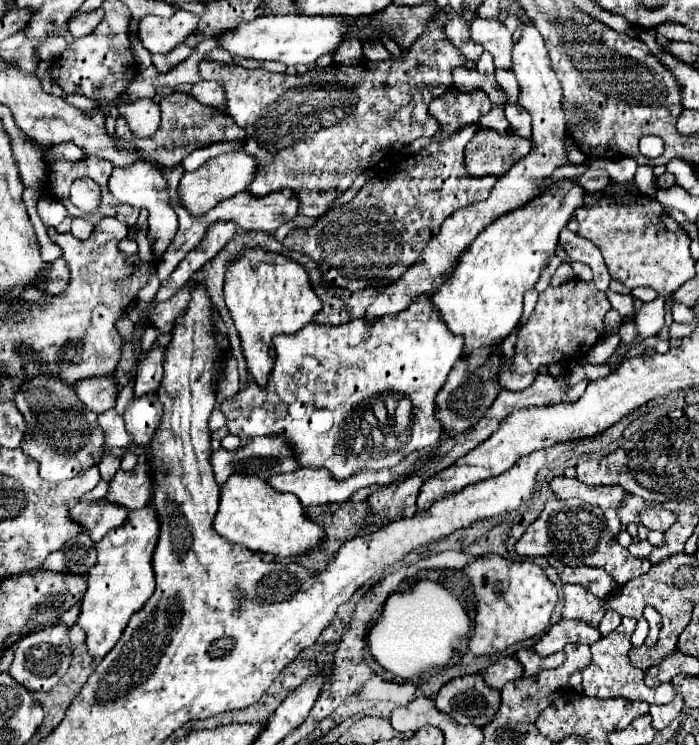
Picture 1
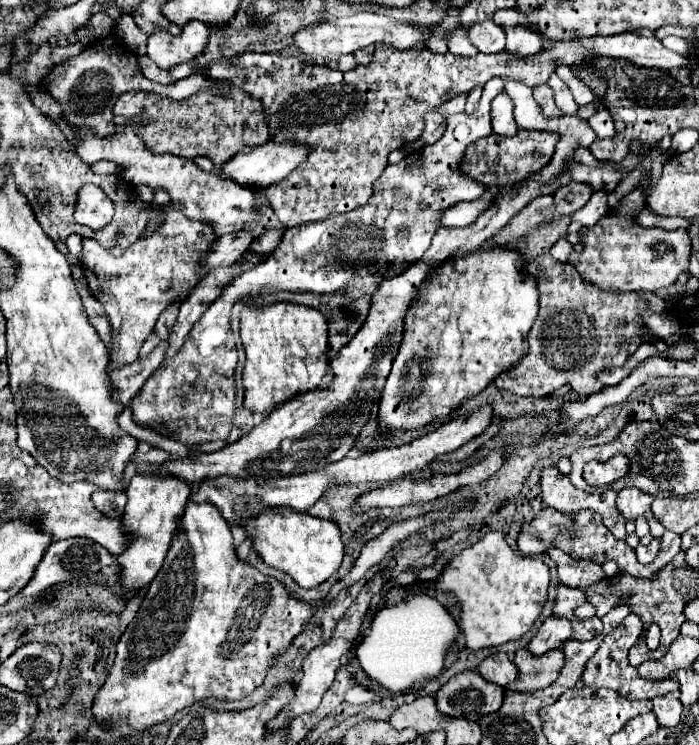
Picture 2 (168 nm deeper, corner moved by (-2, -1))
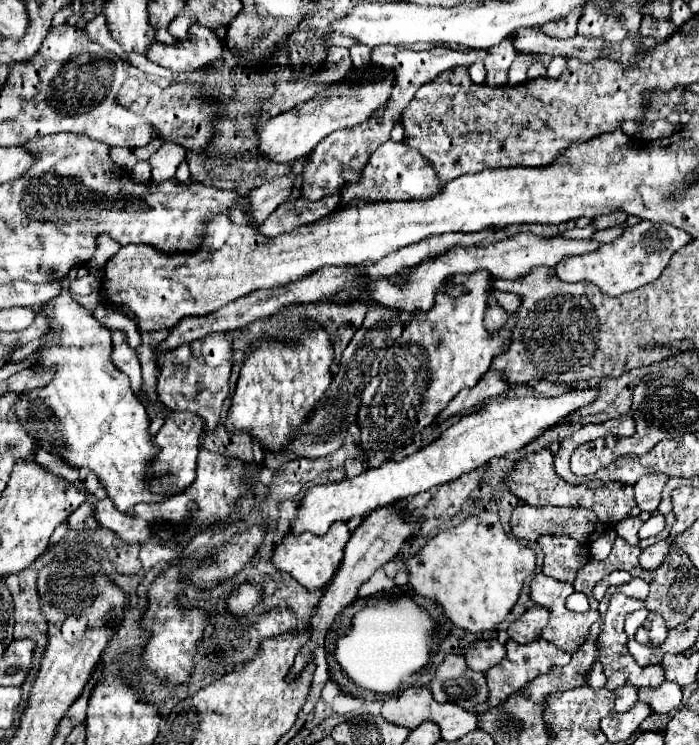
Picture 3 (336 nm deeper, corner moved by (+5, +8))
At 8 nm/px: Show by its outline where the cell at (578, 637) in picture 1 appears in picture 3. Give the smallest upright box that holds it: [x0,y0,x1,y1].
[508,605,548,643]

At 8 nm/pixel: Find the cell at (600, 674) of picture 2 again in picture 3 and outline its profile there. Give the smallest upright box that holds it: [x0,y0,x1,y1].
[600,593,664,691]

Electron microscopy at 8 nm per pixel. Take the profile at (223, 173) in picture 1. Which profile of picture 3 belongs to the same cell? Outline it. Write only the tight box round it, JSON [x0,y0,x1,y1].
[258,43,395,163]

